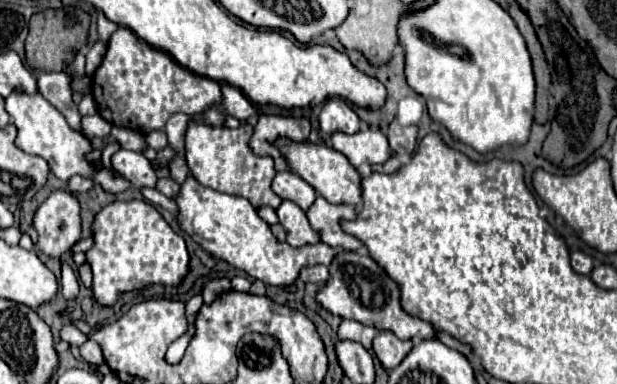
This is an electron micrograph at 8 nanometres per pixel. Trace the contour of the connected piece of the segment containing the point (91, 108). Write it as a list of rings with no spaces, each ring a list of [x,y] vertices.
[[[91,94],[83,97],[81,102],[78,104],[78,111],[82,116],[94,115],[98,113],[97,104]]]

